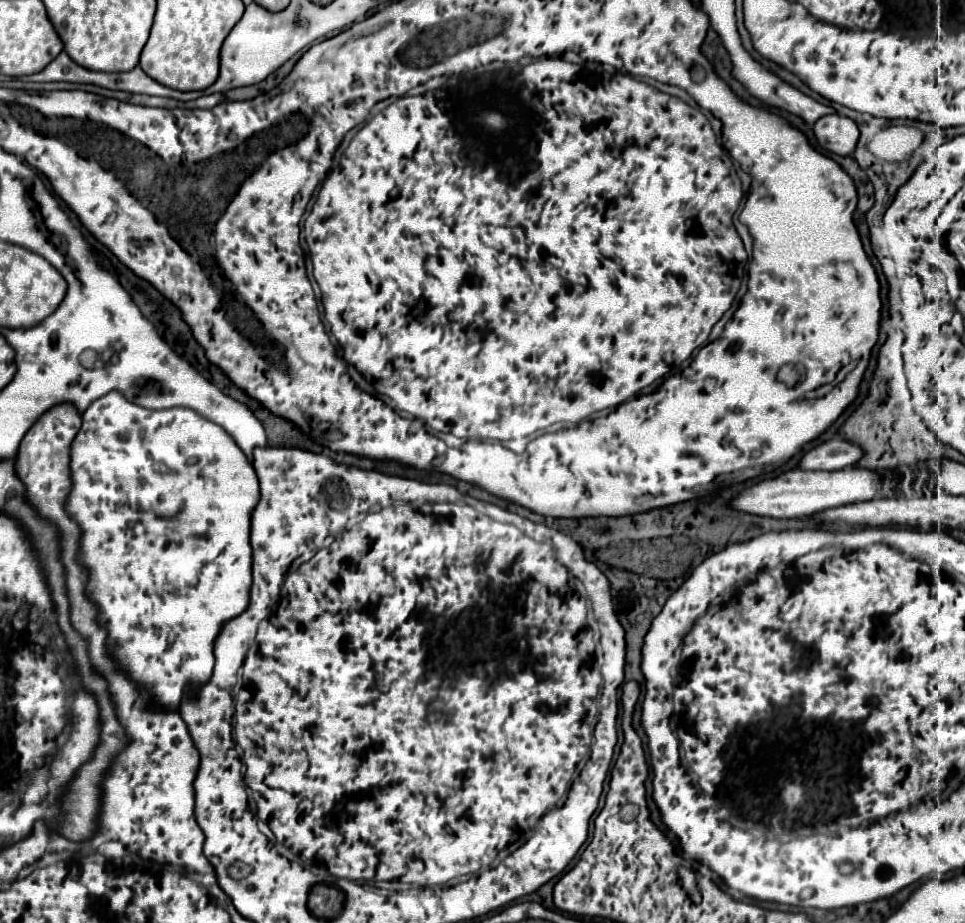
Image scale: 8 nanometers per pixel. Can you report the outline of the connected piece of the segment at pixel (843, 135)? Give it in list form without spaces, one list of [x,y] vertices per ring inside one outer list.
[[[828,114],[820,118],[814,124],[814,134],[816,134],[818,144],[824,150],[840,154],[840,156],[850,156],[860,136],[856,124],[850,118],[840,116],[840,114]]]

